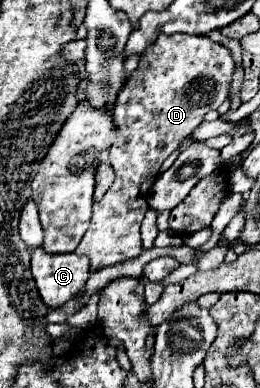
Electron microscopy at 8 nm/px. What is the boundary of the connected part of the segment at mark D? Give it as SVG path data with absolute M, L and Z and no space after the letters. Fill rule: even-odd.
M162 34L142 52L138 68L126 80L114 104L118 140L110 148L110 164L116 180L104 198L94 202L90 228L76 248L76 254L88 256L90 272L142 254L140 222L148 210L150 186L158 178L162 162L202 122L204 114L226 100L232 74L234 60L230 50L208 36Z

